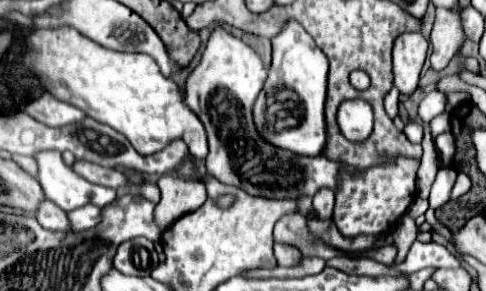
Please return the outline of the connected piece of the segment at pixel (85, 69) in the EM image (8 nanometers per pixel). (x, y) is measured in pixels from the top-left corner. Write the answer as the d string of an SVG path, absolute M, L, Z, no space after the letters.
M67 25L65 29L33 29L25 39L23 65L37 75L45 91L49 91L59 101L79 107L85 115L97 119L99 123L105 123L115 131L123 133L141 155L157 153L173 139L185 139L189 151L197 159L207 157L207 135L201 121L183 103L179 87L171 79L161 75L157 63L151 57L145 57L141 53L117 53L105 49L95 41L89 41L89 37L81 37L81 33L69 29Z

